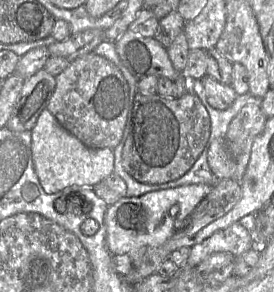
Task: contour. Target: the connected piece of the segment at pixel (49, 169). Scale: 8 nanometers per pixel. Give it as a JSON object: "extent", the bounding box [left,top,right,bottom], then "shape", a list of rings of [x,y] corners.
{"extent":[31,108,113,194],"shape":[[[45,108],[31,131],[31,155],[39,183],[47,194],[74,185],[94,186],[113,173],[113,149],[89,148],[66,131]]]}

